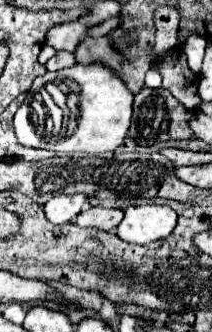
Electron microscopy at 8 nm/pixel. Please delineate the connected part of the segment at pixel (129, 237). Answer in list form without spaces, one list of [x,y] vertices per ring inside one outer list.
[[[137,205],[127,207],[117,237],[127,243],[151,243],[165,239],[177,223],[177,213],[167,205]]]

